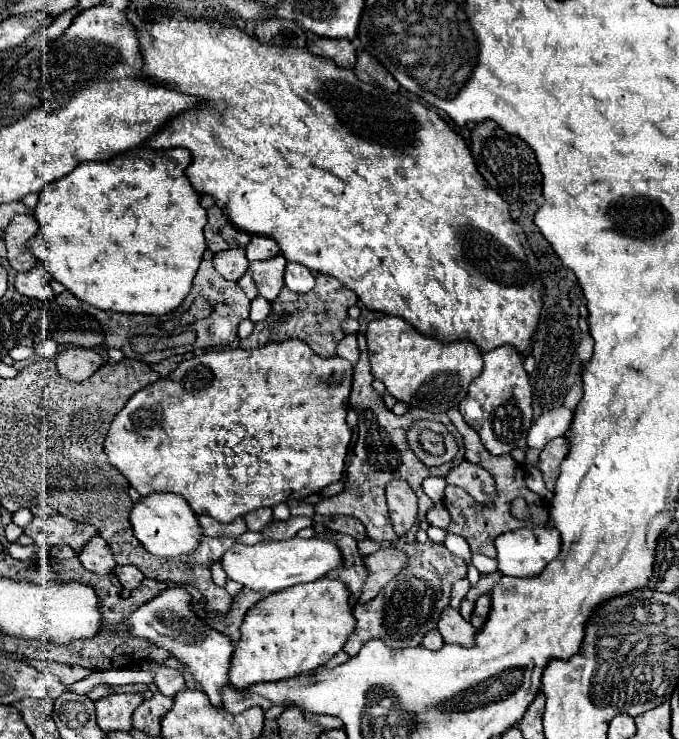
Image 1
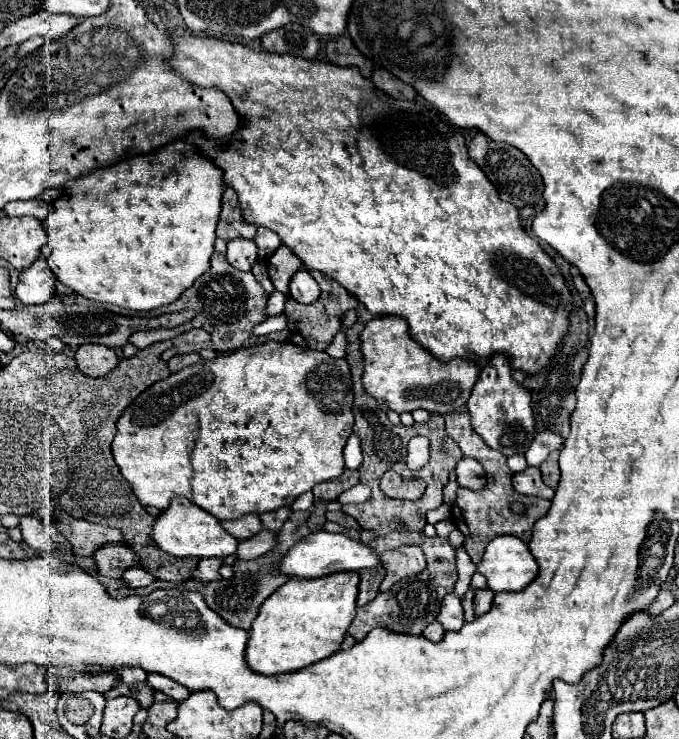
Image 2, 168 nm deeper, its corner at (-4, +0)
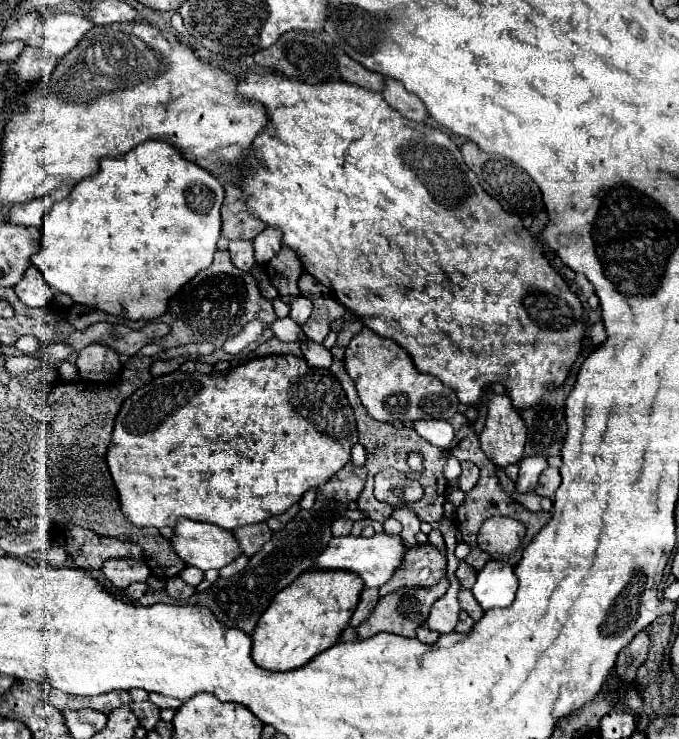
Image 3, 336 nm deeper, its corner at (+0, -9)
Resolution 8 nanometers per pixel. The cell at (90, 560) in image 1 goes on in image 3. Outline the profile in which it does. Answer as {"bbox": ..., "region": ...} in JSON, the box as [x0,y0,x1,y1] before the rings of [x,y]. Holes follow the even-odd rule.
{"bbox":[102,559,150,591],"region":[[[110,559],[104,563],[102,573],[106,579],[120,591],[124,591],[134,581],[146,581],[150,575],[150,569],[144,561],[136,559]]]}

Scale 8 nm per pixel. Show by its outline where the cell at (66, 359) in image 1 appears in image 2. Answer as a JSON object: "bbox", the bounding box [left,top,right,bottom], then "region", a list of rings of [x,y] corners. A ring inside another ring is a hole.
{"bbox":[76,344,118,378],"region":[[[84,344],[76,350],[76,366],[90,378],[106,376],[112,368],[118,366],[118,362],[118,354],[102,344]]]}

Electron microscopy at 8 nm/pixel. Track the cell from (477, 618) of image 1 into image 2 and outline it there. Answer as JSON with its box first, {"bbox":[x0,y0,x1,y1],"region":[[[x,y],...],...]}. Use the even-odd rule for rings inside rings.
{"bbox":[474,588,494,616],"region":[[[482,588],[482,590],[474,592],[474,610],[476,610],[476,616],[482,616],[482,614],[486,614],[490,610],[492,598],[494,598],[494,594],[488,588]]]}

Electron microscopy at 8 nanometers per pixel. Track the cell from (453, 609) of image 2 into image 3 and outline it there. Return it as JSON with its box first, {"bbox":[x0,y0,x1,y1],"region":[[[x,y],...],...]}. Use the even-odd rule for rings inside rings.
{"bbox":[428,577,460,633],"region":[[[458,577],[450,579],[450,589],[444,597],[440,597],[428,617],[428,627],[438,631],[438,633],[452,633],[456,623],[458,623],[458,613],[460,613],[460,603],[458,603],[458,593],[460,593],[460,581]]]}

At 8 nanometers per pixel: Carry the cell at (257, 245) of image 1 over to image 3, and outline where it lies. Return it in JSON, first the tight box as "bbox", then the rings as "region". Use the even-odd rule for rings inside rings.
{"bbox":[254,227,282,267],"region":[[[266,227],[260,235],[254,239],[254,251],[256,251],[256,263],[264,267],[274,255],[280,253],[282,247],[282,233],[278,229]]]}

